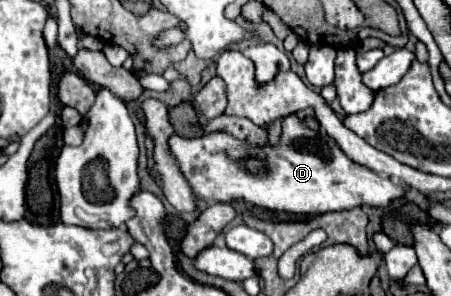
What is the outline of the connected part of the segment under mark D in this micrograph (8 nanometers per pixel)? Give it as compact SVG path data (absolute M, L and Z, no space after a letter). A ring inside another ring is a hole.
M296 114L282 118L282 136L274 146L266 144L262 148L246 140L238 140L226 132L214 132L192 140L174 134L170 138L170 150L194 188L194 194L202 200L244 200L268 210L316 216L324 212L342 212L356 206L388 208L394 200L408 194L406 184L352 162L340 150L336 140L332 140L324 130L310 130ZM246 158L258 158L264 164L250 170L244 164Z

